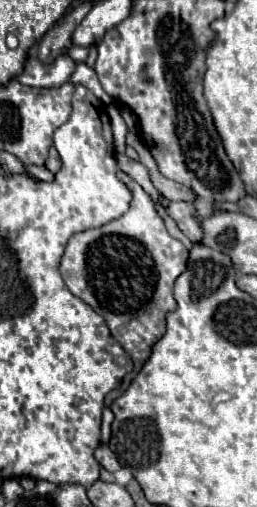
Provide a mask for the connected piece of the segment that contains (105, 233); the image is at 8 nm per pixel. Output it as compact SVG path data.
M120 171L118 177L134 195L130 211L102 227L76 233L68 241L60 263L60 275L68 289L106 319L112 337L126 349L134 364L133 370L123 378L120 387L106 395L105 407L110 407L129 387L150 357L154 343L164 335L164 315L176 309L172 285L186 269L188 259L188 249L178 239L168 235L164 221L156 213L148 193L126 173Z

